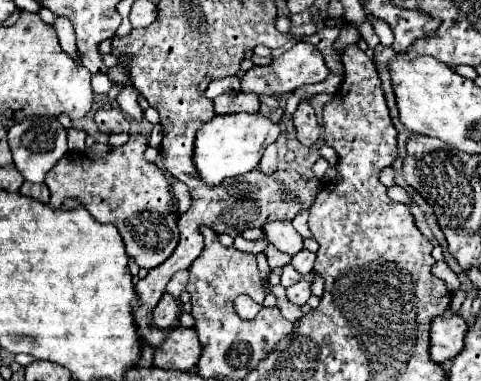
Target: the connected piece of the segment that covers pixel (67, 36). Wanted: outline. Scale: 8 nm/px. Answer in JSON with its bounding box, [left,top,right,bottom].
[54,17,80,63]

